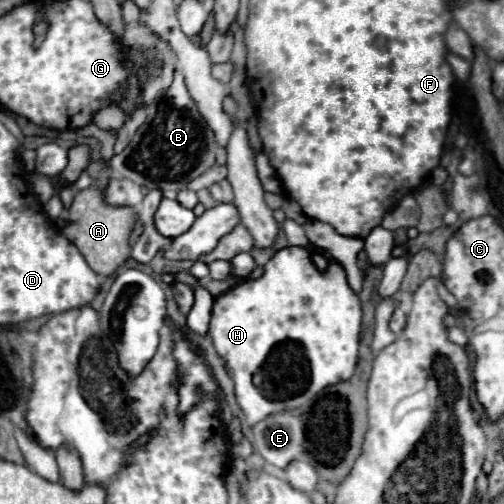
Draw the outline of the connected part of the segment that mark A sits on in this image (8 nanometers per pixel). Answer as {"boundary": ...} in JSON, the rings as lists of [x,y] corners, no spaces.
{"boundary":[[[88,187],[84,191],[78,191],[72,207],[66,215],[66,225],[60,229],[60,233],[72,241],[90,269],[98,275],[112,275],[130,255],[128,237],[134,227],[134,213],[132,207],[110,207],[102,201],[102,193],[98,193],[98,187]]]}

